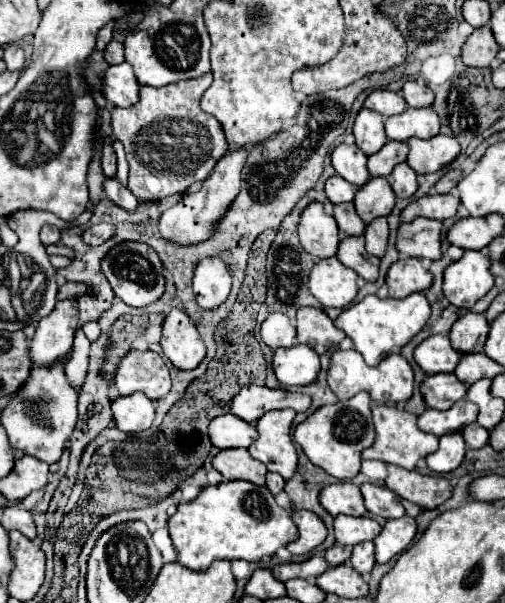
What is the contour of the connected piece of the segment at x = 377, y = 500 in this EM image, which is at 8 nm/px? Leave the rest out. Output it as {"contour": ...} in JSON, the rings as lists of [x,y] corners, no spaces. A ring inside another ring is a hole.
{"contour":[[[364,483],[360,489],[362,489],[362,495],[364,495],[366,509],[372,515],[380,515],[384,519],[396,519],[396,517],[404,515],[404,507],[402,507],[398,495],[392,493],[388,487]]]}

